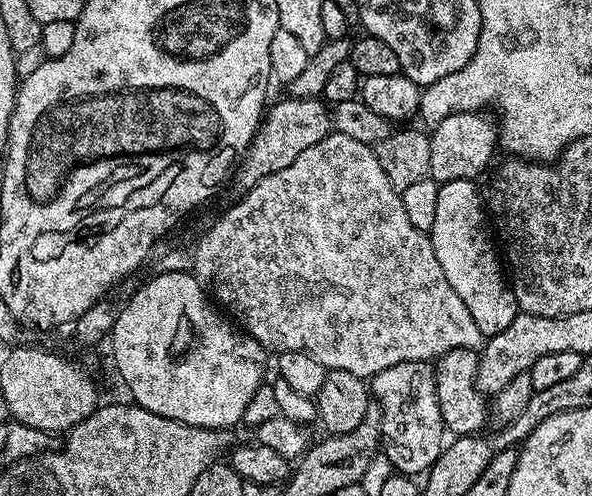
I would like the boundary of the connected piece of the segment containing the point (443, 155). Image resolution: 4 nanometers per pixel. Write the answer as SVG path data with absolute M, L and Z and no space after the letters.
M483 111L452 112L450 118L442 118L442 122L431 129L428 171L431 179L442 185L455 180L476 180L484 171L489 171L492 155L498 152L498 128L489 116Z

